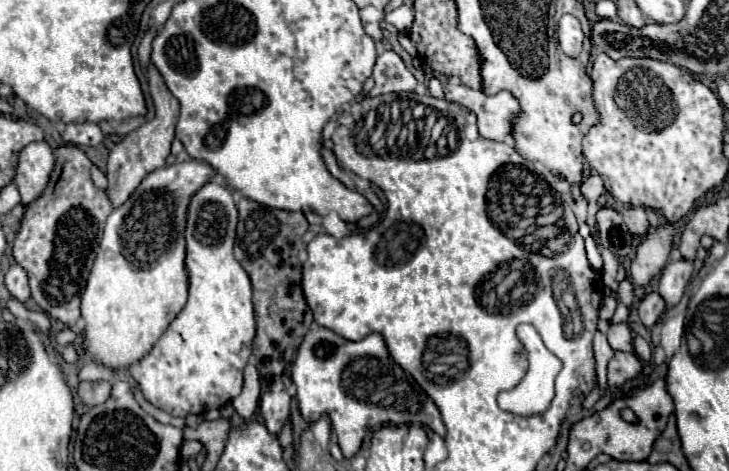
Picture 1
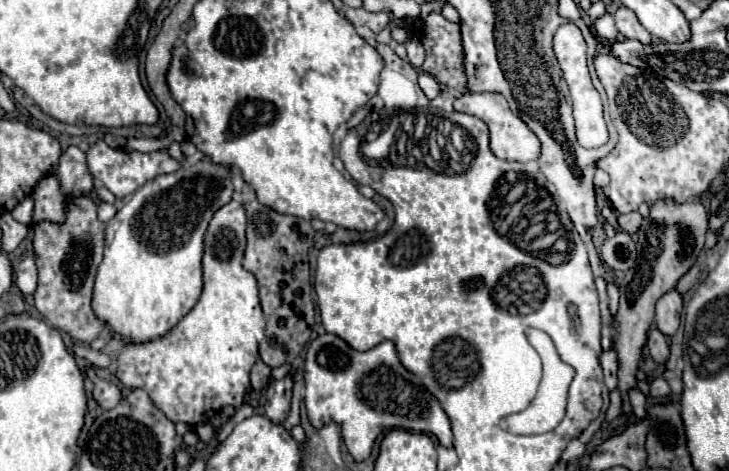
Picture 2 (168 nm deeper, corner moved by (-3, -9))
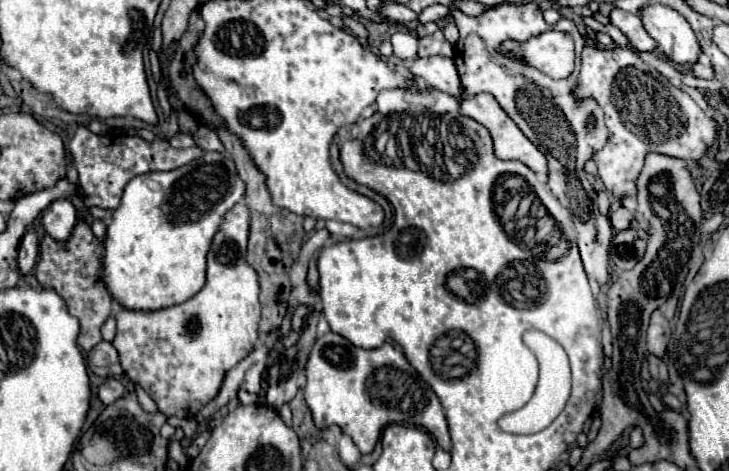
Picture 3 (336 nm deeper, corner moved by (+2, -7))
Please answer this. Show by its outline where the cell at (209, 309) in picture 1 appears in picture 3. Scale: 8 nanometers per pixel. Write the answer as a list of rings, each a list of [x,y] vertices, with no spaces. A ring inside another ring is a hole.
[[[238,202],[230,208],[214,234],[208,252],[208,270],[204,288],[184,304],[158,310],[158,312],[132,312],[120,310],[118,332],[114,338],[114,348],[120,354],[120,364],[128,382],[138,384],[158,406],[162,414],[170,416],[196,416],[210,400],[214,400],[222,388],[226,372],[232,370],[240,360],[244,360],[256,340],[260,322],[260,302],[258,302],[258,276],[246,262],[246,242],[248,242],[248,208]]]

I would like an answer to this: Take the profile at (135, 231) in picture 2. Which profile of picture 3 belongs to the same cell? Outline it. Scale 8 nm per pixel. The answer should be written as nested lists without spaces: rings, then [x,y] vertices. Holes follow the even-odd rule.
[[[206,152],[190,164],[168,170],[148,172],[132,178],[126,188],[120,206],[112,212],[112,220],[106,228],[102,276],[110,296],[128,310],[156,312],[190,300],[206,282],[206,254],[210,250],[212,236],[220,226],[220,220],[240,198],[244,196],[244,182],[240,180],[234,162],[220,152]]]

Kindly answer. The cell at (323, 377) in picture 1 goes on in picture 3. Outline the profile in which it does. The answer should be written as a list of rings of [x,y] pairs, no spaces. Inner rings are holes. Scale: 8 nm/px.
[[[326,332],[324,336],[316,338],[310,350],[306,362],[306,380],[304,398],[312,410],[314,424],[318,428],[328,428],[332,424],[340,426],[362,454],[370,454],[374,450],[380,432],[392,422],[420,426],[436,438],[442,450],[448,452],[452,448],[446,416],[438,396],[408,364],[402,348],[394,340],[386,340],[380,348],[364,350],[356,348],[340,334]]]

